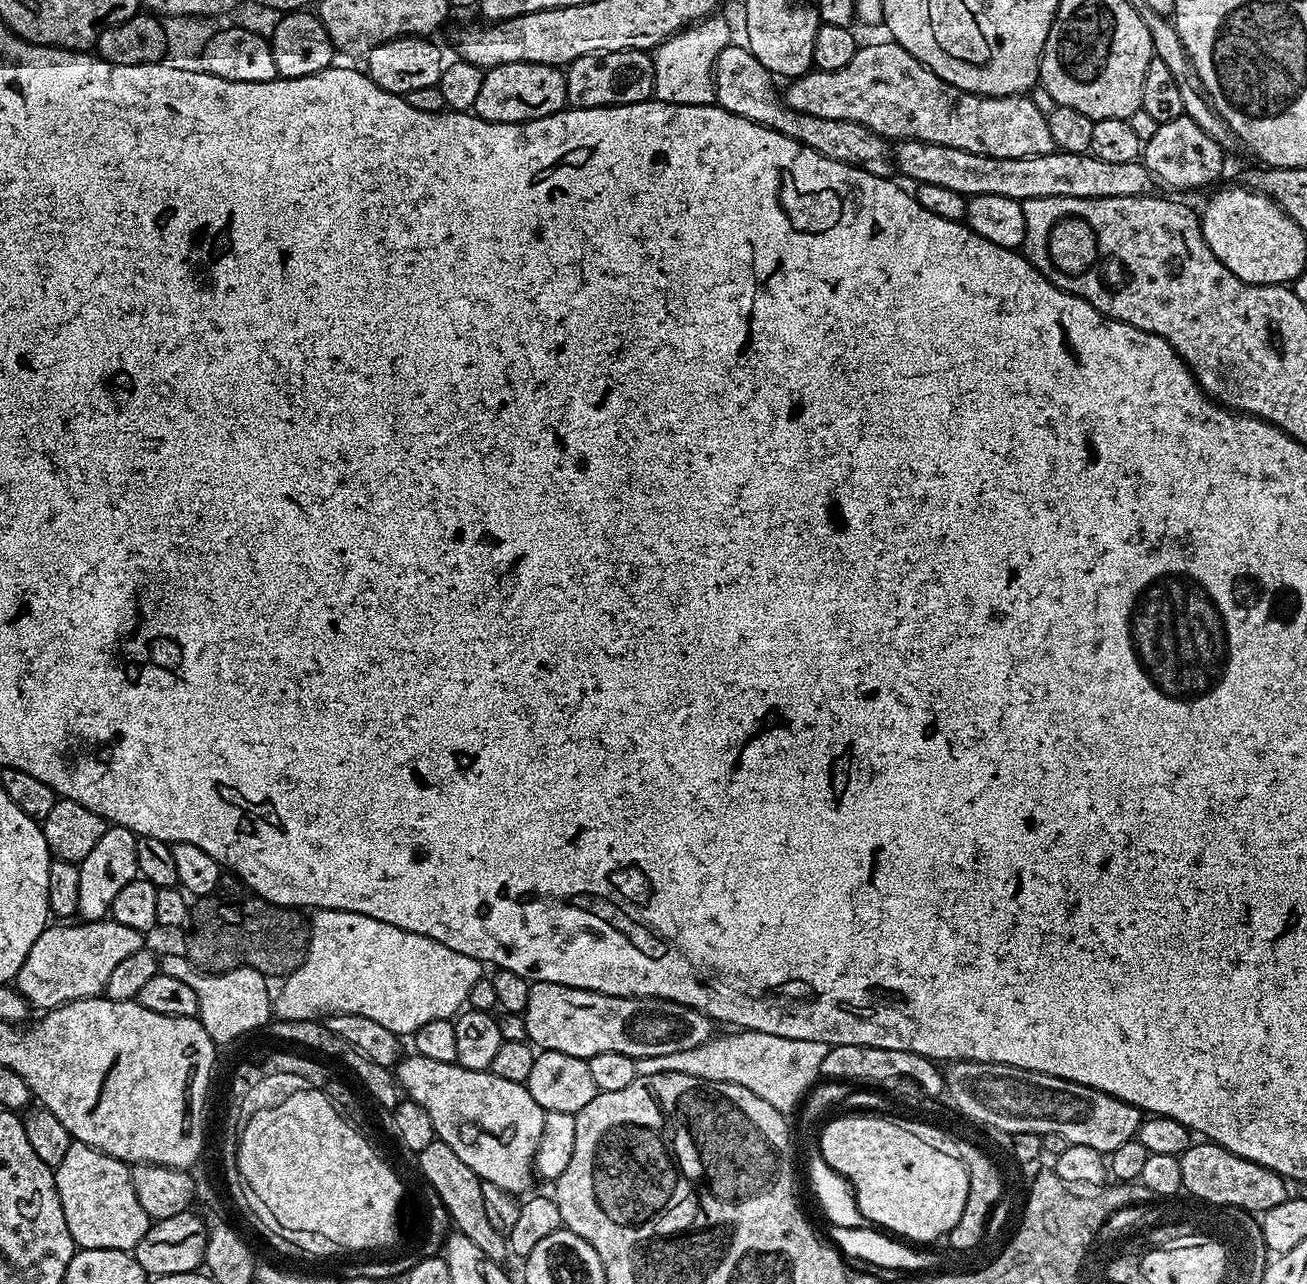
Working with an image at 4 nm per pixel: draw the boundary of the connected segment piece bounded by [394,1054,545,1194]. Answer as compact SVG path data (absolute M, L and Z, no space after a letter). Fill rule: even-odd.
M415 1054L405 1055L394 1069L397 1084L407 1099L418 1102L426 1114L430 1114L430 1122L434 1122L437 1137L474 1170L481 1181L494 1186L502 1186L502 1190L513 1194L527 1193L534 1181L534 1165L536 1151L544 1129L543 1108L534 1102L527 1086L518 1082L506 1082L506 1078L498 1078L490 1070L475 1072L466 1070L462 1065L434 1062L434 1058L426 1058Z

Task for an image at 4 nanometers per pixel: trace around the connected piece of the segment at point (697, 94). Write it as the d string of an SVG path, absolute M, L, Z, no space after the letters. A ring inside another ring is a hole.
M713 14L707 20L701 20L699 24L687 25L669 40L659 44L652 52L656 75L655 99L671 104L712 104L716 98L716 59L733 40L731 26L720 14Z

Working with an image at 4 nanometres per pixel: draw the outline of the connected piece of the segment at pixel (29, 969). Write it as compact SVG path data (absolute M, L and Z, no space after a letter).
M111 918L87 922L56 922L44 928L38 942L30 946L30 954L26 954L26 962L22 962L22 970L18 970L14 987L27 998L33 1009L40 1008L39 1010L57 1008L75 1000L99 996L103 993L106 982L110 982L111 972L128 955L136 953L137 950L145 947L145 944L145 933L134 930L130 926L122 926L122 922L114 922Z

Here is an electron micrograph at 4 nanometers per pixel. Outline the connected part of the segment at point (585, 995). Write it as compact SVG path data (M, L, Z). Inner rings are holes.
M554 982L532 984L530 999L526 1002L526 1010L522 1015L528 1040L537 1049L570 1054L583 1060L594 1054L607 1052L626 1054L633 1058L678 1054L678 1050L694 1050L694 1046L702 1046L714 1035L714 1021L711 1018L673 1000L659 1000L649 996L607 996L601 992L571 988Z

